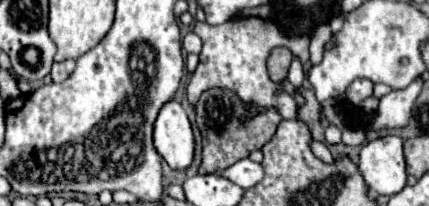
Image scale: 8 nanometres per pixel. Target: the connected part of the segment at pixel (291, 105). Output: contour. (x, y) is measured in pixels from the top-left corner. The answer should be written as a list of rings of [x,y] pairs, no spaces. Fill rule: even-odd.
[[[232,18],[220,26],[210,26],[208,22],[196,22],[194,34],[202,38],[202,52],[200,52],[200,64],[194,70],[190,84],[188,84],[188,100],[190,104],[196,104],[200,94],[212,86],[230,88],[234,90],[244,102],[252,102],[256,110],[262,108],[276,108],[282,118],[294,118],[296,116],[296,102],[294,98],[288,98],[288,102],[278,102],[276,90],[278,84],[274,84],[268,76],[266,60],[276,46],[288,46],[294,54],[302,50],[298,42],[288,42],[286,34],[270,20],[264,18]]]

